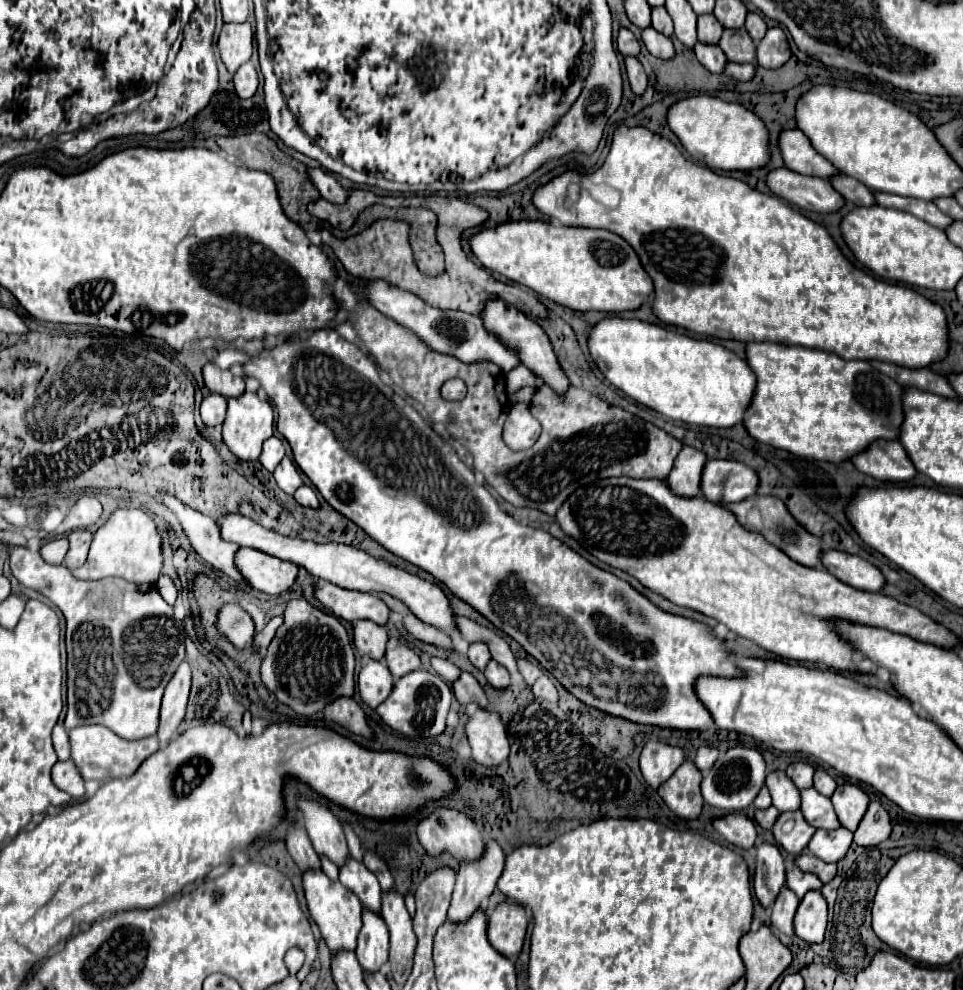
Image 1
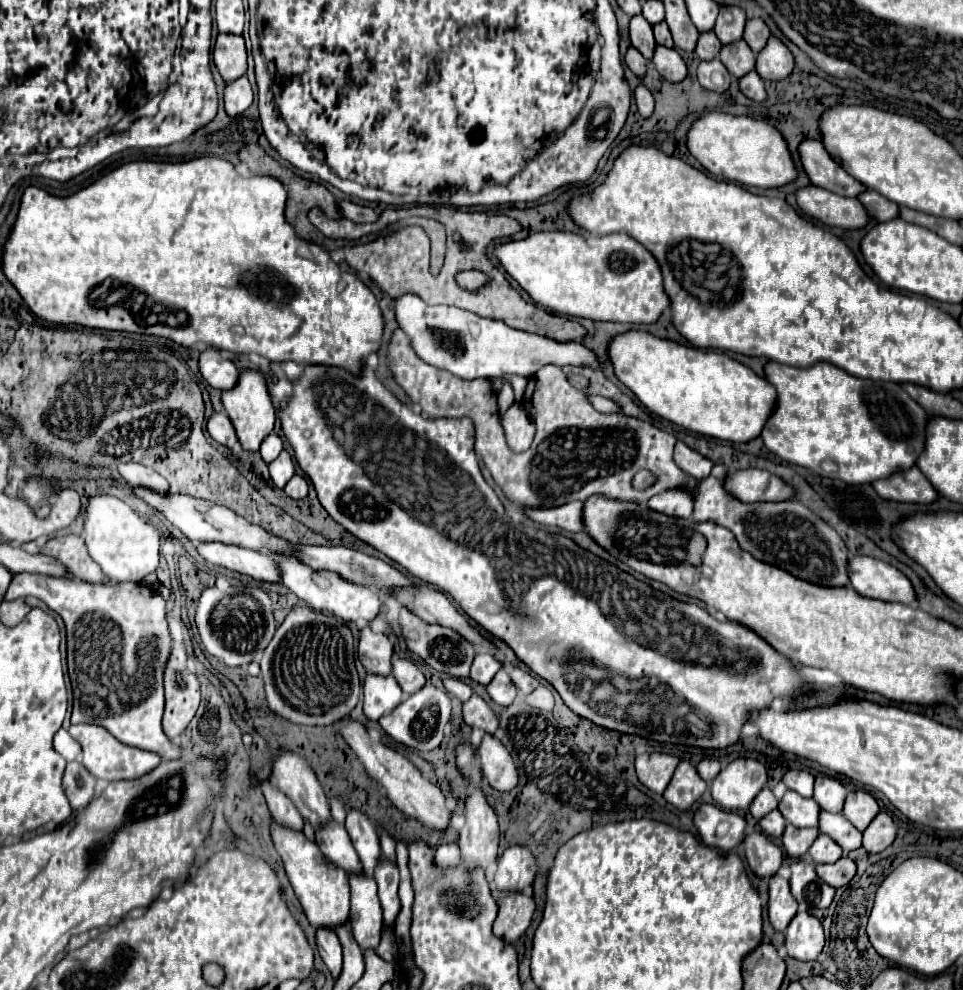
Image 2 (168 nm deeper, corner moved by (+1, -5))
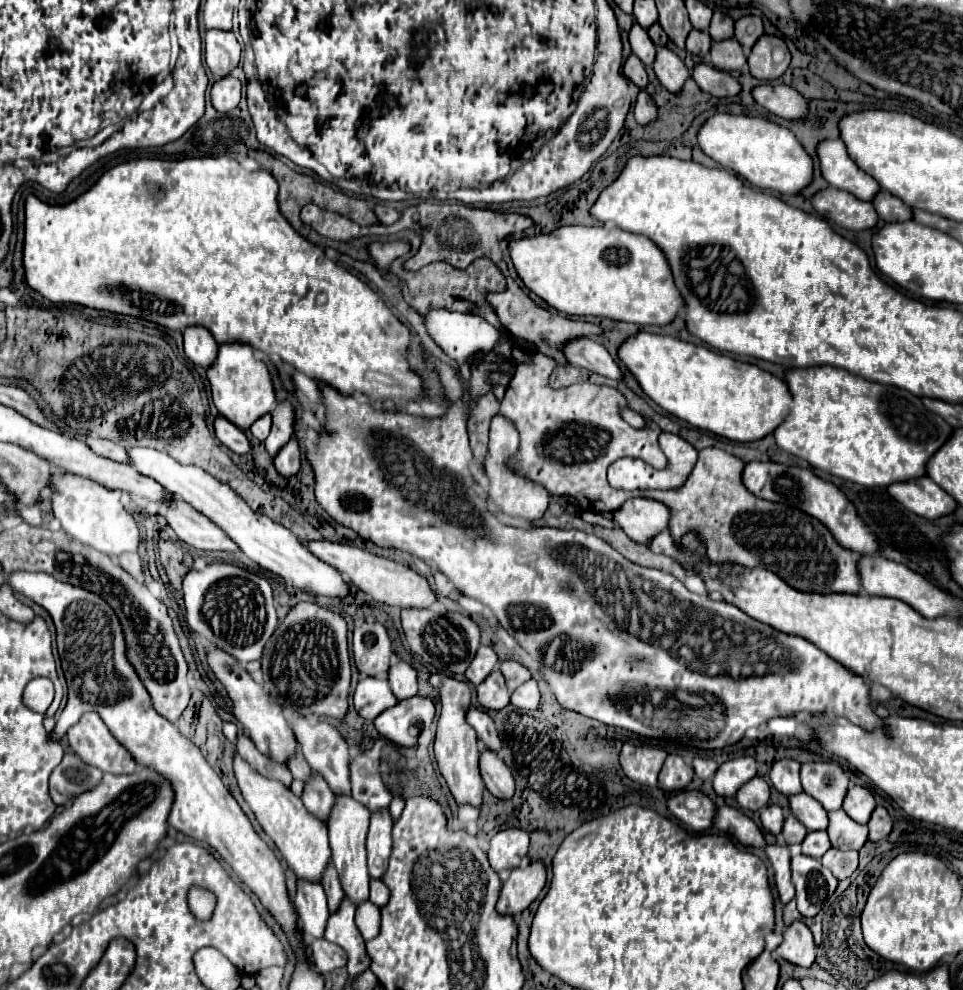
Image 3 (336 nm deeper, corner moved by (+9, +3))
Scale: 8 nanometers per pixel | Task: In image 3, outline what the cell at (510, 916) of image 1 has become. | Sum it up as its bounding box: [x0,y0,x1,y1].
[498,860,546,914]

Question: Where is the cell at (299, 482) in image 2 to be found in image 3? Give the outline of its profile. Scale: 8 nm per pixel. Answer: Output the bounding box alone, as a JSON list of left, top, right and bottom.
[274,436,302,476]

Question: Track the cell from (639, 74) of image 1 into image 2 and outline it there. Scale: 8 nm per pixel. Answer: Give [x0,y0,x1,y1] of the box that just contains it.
[634,84,654,118]

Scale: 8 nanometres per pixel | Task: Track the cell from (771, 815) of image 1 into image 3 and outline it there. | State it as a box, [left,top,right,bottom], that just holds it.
[760,804,784,836]

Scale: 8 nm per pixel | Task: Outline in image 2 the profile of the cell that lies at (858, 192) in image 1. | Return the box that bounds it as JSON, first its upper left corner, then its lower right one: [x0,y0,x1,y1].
[858,190,898,222]

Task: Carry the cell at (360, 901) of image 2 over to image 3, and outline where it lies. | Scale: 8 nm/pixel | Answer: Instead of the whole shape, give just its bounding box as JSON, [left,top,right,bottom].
[328,796,370,904]

